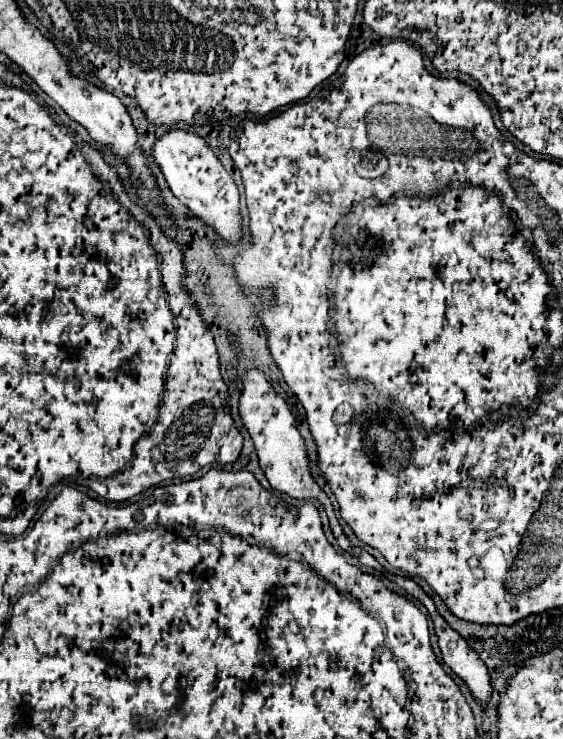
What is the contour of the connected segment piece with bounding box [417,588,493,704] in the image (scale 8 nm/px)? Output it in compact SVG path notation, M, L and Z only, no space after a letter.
M421 588L417 590L417 600L421 604L425 604L425 608L429 610L429 614L433 618L443 662L469 686L471 694L481 704L487 704L491 700L493 686L491 686L489 670L483 664L483 660L479 658L479 654L475 650L471 650L471 646L467 644L467 640L461 634L457 634L453 628L449 628L449 624L435 610L433 600Z

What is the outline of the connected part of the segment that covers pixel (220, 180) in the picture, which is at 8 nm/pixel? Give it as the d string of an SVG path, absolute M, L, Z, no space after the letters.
M173 130L155 142L153 156L155 162L161 166L171 192L199 220L209 224L223 242L231 246L241 244L243 232L241 232L241 214L239 214L239 190L233 178L225 172L225 168L217 160L217 156L209 150L205 140L183 130Z

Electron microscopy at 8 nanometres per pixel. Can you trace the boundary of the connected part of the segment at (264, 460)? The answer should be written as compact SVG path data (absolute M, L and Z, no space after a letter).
M247 370L247 372L241 374L241 380L243 380L243 390L241 390L239 412L241 412L241 418L245 422L245 428L251 434L251 440L255 444L255 450L257 450L257 456L259 456L259 462L261 462L261 468L263 468L271 488L279 490L279 492L283 492L291 498L297 498L297 500L320 501L339 546L344 551L350 552L353 545L344 535L330 499L321 490L319 484L315 482L315 478L309 470L309 454L307 454L307 448L305 448L305 440L297 430L295 416L293 416L289 404L273 390L273 386L265 380L265 376L261 372Z

